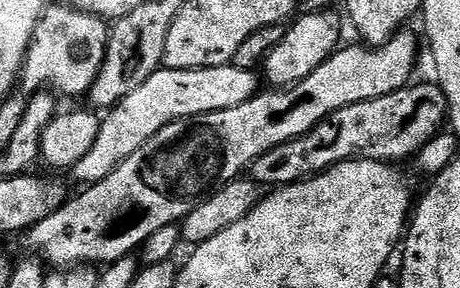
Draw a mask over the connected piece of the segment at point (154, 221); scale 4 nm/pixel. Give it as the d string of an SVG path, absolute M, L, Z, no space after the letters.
M411 28L396 30L383 46L358 44L335 51L305 80L296 86L286 88L267 88L255 95L245 104L237 104L237 108L225 108L217 112L209 112L192 118L182 118L157 132L133 156L129 156L105 180L90 183L79 195L68 200L61 209L53 212L53 216L45 216L41 224L32 226L26 231L25 239L32 246L44 263L55 268L70 268L86 260L91 264L116 262L126 256L135 254L143 242L149 240L155 232L166 225L173 225L186 218L193 208L197 208L215 191L240 177L257 160L257 156L265 156L269 148L277 148L277 144L285 144L297 136L305 136L321 120L325 120L333 112L345 108L349 104L361 104L365 100L377 100L381 96L389 96L398 90L406 90L412 85L411 73L415 70L415 61L419 58L421 38Z

